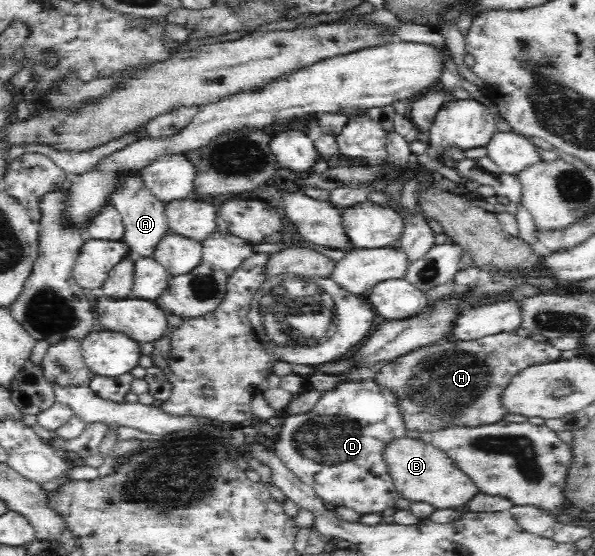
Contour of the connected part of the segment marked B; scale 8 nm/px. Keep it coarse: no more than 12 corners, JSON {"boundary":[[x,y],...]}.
{"boundary":[[394,440],[389,474],[401,497],[456,509],[479,491],[446,454]]}

